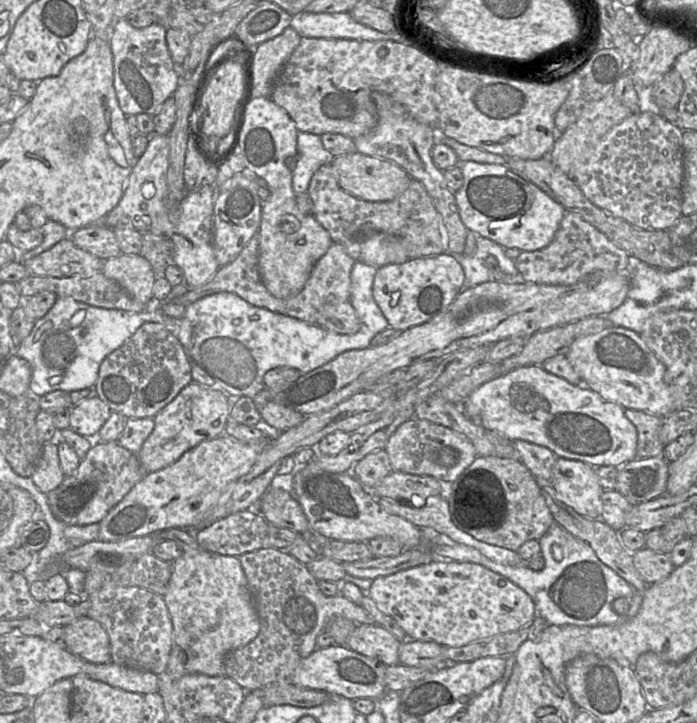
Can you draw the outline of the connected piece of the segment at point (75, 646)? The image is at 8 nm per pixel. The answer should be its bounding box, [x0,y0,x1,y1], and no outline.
[64,616,111,663]

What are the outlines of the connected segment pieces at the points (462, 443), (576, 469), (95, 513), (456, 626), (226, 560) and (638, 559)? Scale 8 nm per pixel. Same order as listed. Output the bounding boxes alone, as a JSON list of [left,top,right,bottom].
[[384,418,478,487],[551,458,603,518],[47,441,145,525],[367,561,536,647],[163,550,260,679],[632,547,676,585]]

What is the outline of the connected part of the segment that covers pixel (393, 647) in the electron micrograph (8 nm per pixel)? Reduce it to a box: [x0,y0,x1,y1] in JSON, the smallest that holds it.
[346,624,402,666]

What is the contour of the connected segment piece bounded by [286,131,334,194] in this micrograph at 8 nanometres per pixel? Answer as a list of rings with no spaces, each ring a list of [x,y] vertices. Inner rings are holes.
[[[298,131],[297,151],[294,158],[287,158],[292,170],[292,188],[296,194],[307,192],[313,174],[324,164],[330,164],[334,156],[327,151],[316,134]]]

